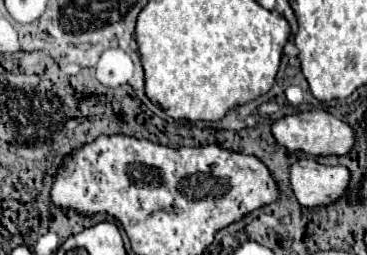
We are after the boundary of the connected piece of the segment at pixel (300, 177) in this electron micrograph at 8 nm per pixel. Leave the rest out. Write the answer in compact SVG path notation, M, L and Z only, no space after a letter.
M299 159L289 167L291 191L303 207L329 205L345 195L349 183L347 167L327 167L315 159Z

